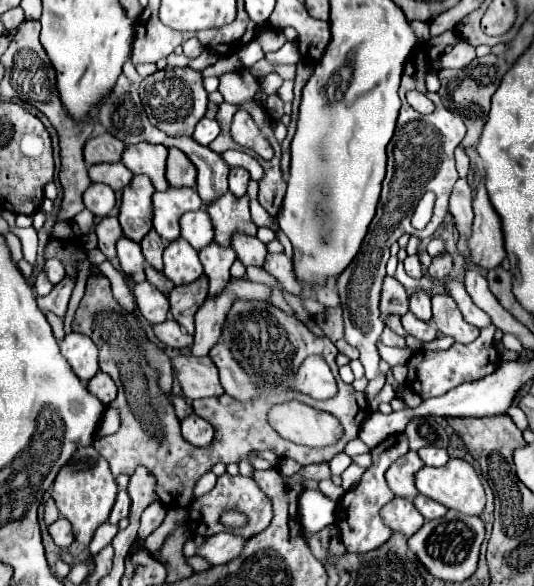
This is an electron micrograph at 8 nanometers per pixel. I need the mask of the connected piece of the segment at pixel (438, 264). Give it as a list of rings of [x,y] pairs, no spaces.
[[[445,253],[445,255],[437,257],[437,259],[433,259],[433,265],[429,267],[429,275],[431,275],[433,279],[443,281],[443,279],[447,277],[447,273],[451,273],[451,267],[453,267],[451,255],[449,255],[449,253]]]

